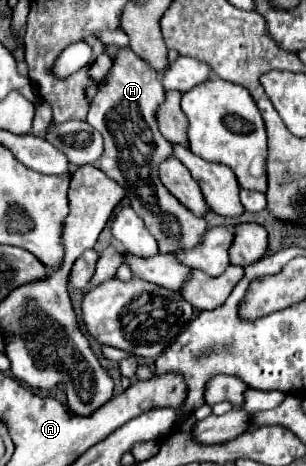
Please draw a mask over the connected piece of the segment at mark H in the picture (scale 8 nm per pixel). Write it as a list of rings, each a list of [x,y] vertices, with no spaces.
[[[130,47],[118,51],[114,65],[102,81],[88,113],[88,123],[104,135],[104,153],[94,163],[100,171],[124,185],[136,215],[142,217],[148,231],[156,237],[160,253],[174,253],[196,247],[208,231],[206,219],[186,209],[160,181],[158,165],[174,155],[172,145],[158,131],[156,111],[164,103],[160,75],[132,53]]]

